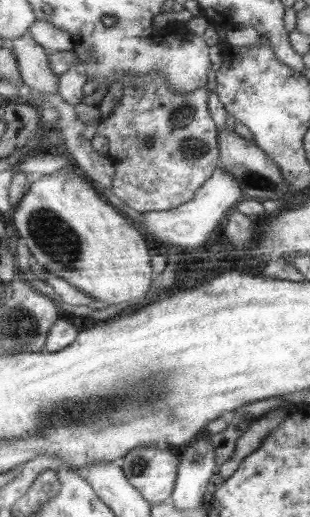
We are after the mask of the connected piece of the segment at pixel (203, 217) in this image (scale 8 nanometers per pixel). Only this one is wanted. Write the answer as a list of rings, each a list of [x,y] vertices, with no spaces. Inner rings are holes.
[[[220,166],[210,181],[198,191],[194,200],[172,210],[143,213],[143,223],[136,222],[136,224],[151,240],[168,242],[182,248],[200,248],[212,238],[214,230],[223,228],[231,212],[246,198],[248,196],[240,186],[240,182],[234,178],[234,174],[230,174],[226,168]]]

